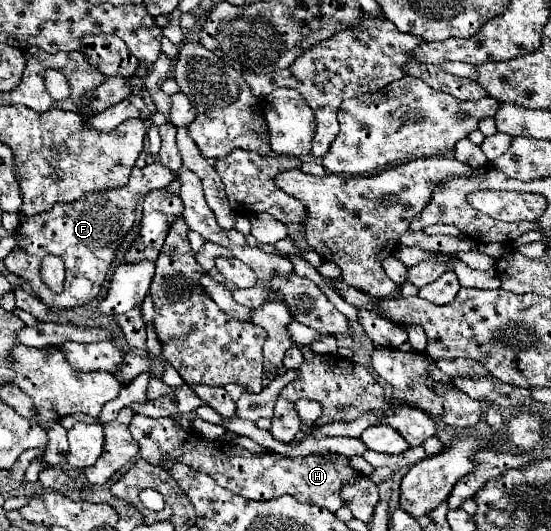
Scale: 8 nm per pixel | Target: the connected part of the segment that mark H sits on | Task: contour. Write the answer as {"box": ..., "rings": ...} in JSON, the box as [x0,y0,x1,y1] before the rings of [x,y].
{"box":[129,415,359,513],"rings":[[[135,415],[129,423],[129,431],[133,439],[139,443],[141,457],[151,463],[159,465],[163,455],[171,455],[179,463],[189,465],[195,471],[207,473],[217,481],[217,485],[229,489],[235,495],[265,501],[281,495],[291,495],[301,503],[311,503],[329,509],[335,513],[341,505],[341,487],[347,483],[355,483],[359,473],[349,465],[349,459],[339,453],[323,453],[323,455],[307,455],[307,457],[295,457],[285,459],[277,453],[265,453],[255,455],[247,449],[227,441],[217,439],[209,441],[201,433],[187,433],[183,431],[171,417],[169,419],[153,419],[147,415]]]}

